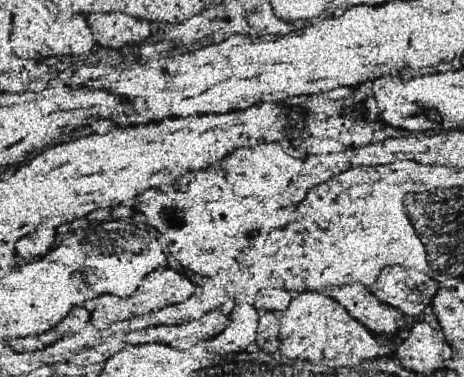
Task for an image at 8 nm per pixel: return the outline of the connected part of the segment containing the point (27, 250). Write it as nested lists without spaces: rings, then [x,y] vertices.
[[[40,228],[16,242],[16,252],[20,258],[34,258],[44,254],[50,248],[50,242],[54,240],[56,228]]]

